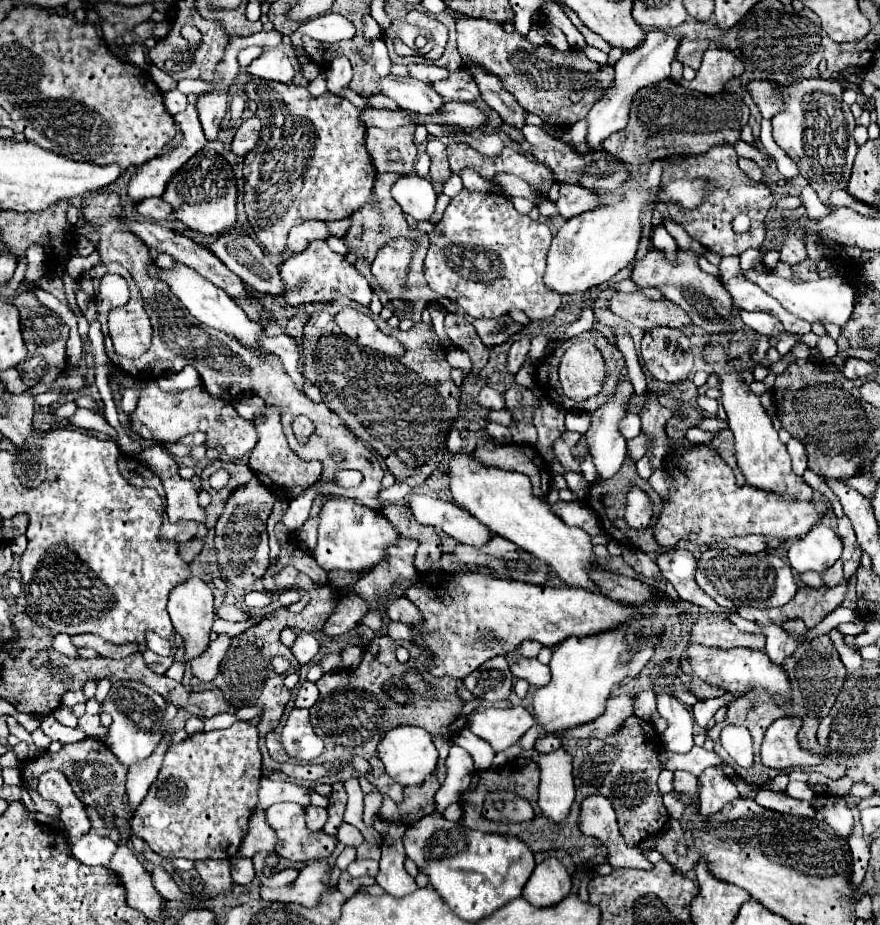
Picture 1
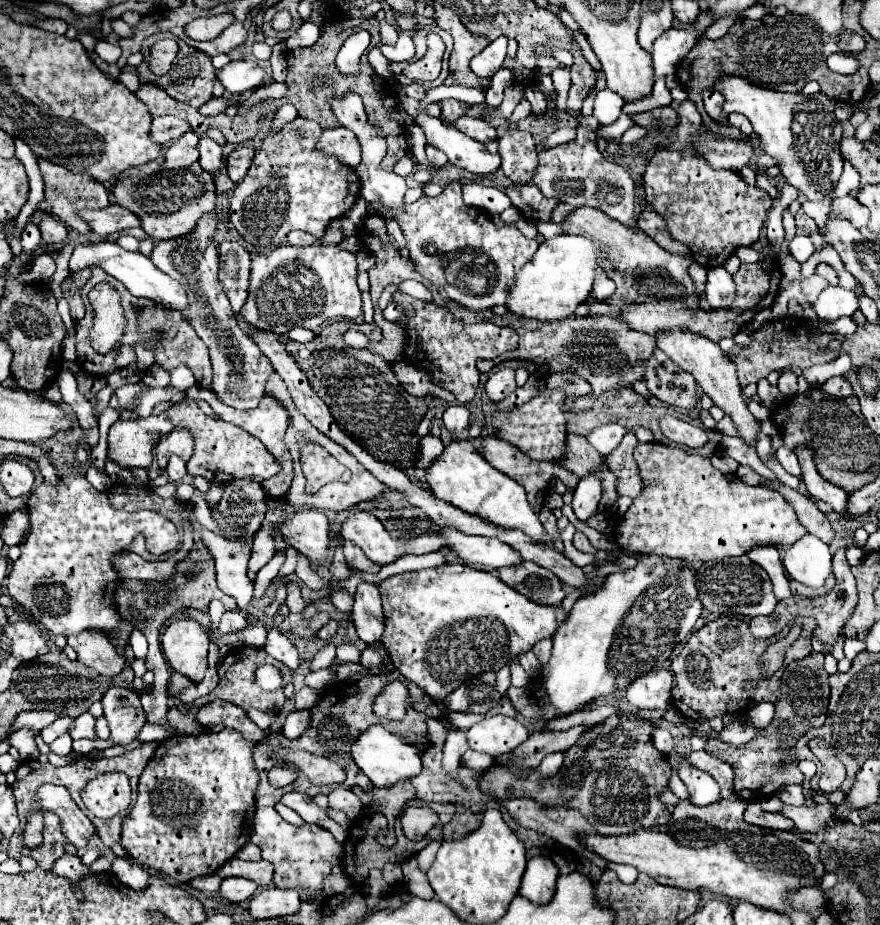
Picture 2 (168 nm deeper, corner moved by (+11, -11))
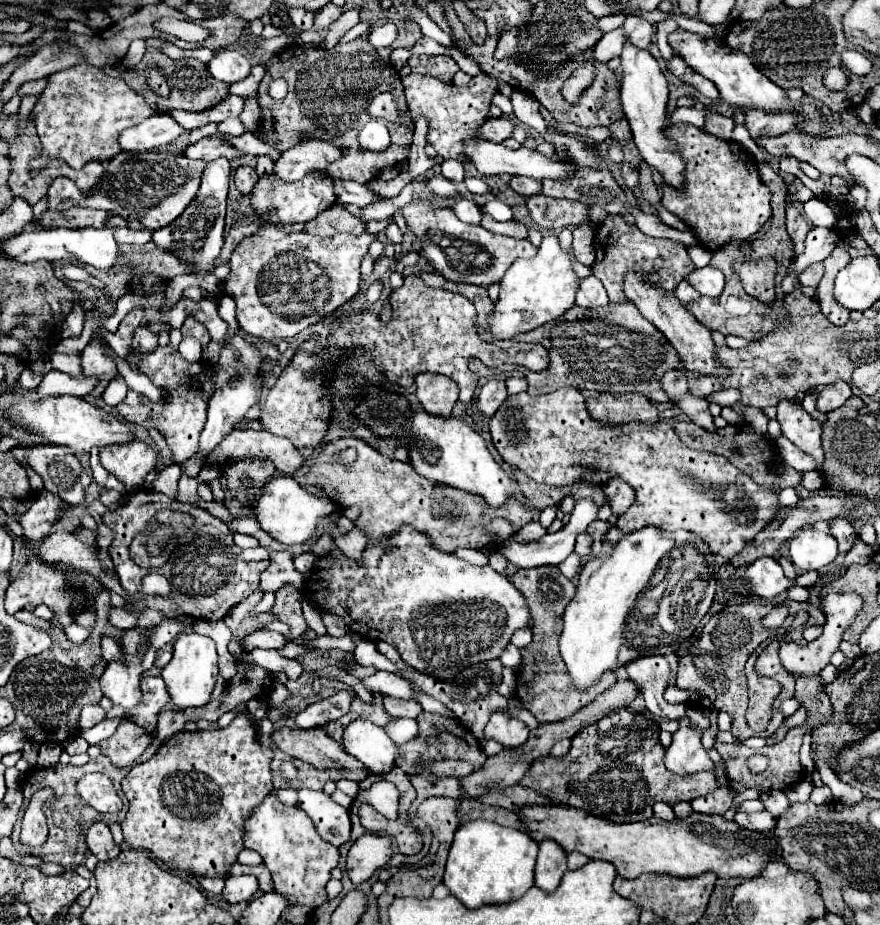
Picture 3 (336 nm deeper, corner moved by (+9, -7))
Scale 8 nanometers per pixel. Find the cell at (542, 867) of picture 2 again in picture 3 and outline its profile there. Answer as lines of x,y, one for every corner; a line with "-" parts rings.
542,840
534,870
534,886
544,892
554,892
566,872
566,852
554,840

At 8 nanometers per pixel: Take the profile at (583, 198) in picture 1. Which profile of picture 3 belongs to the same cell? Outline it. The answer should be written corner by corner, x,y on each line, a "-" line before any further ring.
622,214
606,216
606,220
596,230
594,248
596,248
596,262
592,266
594,276
604,284
610,302
620,302
620,304
630,302
624,294
624,288
622,288
624,276
630,270
638,272
646,282
650,282
666,292
674,292
678,282
684,278
684,274
688,274
696,268
692,264
684,244
668,240
668,238
648,236
648,234
640,232
636,226
628,224

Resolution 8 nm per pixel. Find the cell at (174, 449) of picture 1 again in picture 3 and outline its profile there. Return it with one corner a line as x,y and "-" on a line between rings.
170,346
156,348
154,352
146,354
138,364
140,370
152,380
152,384
162,390
162,400
154,404
148,398
140,400
140,394
136,392
128,392
128,396
116,406
116,412
122,414
128,422
132,422
132,416
142,416
140,424
156,428
166,438
174,462
182,464
198,452
200,432
206,422
206,396
210,394
212,366
204,362
190,364
182,360
180,354
174,352

